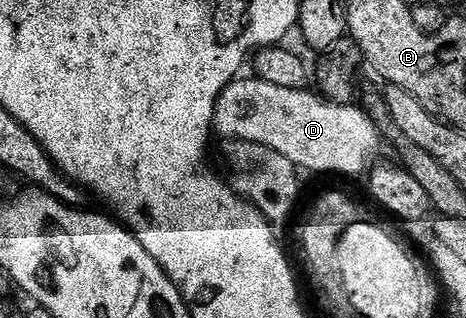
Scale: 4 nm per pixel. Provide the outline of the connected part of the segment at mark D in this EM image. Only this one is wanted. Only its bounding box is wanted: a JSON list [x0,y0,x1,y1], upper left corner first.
[212,78,380,176]

